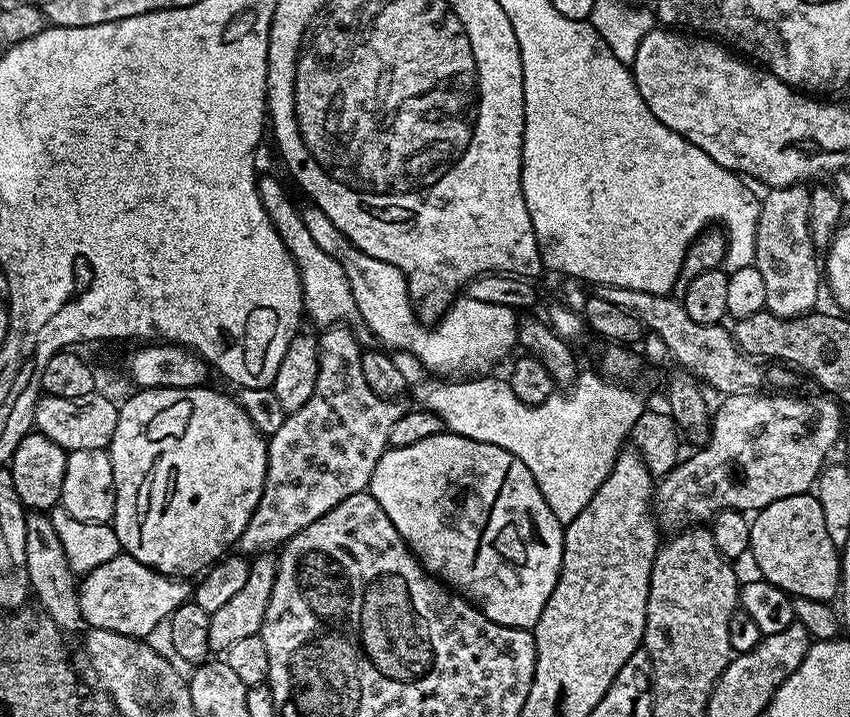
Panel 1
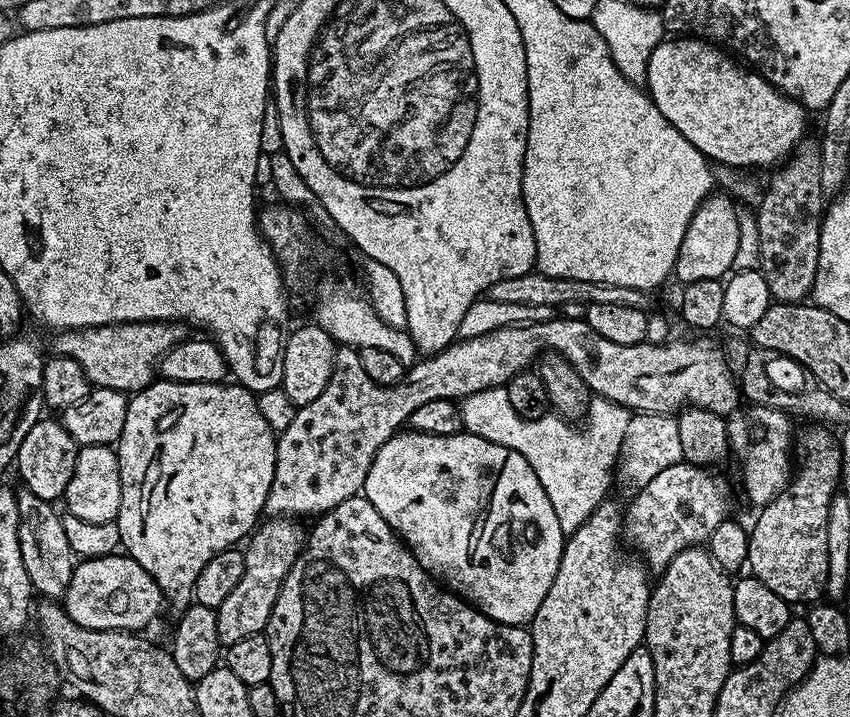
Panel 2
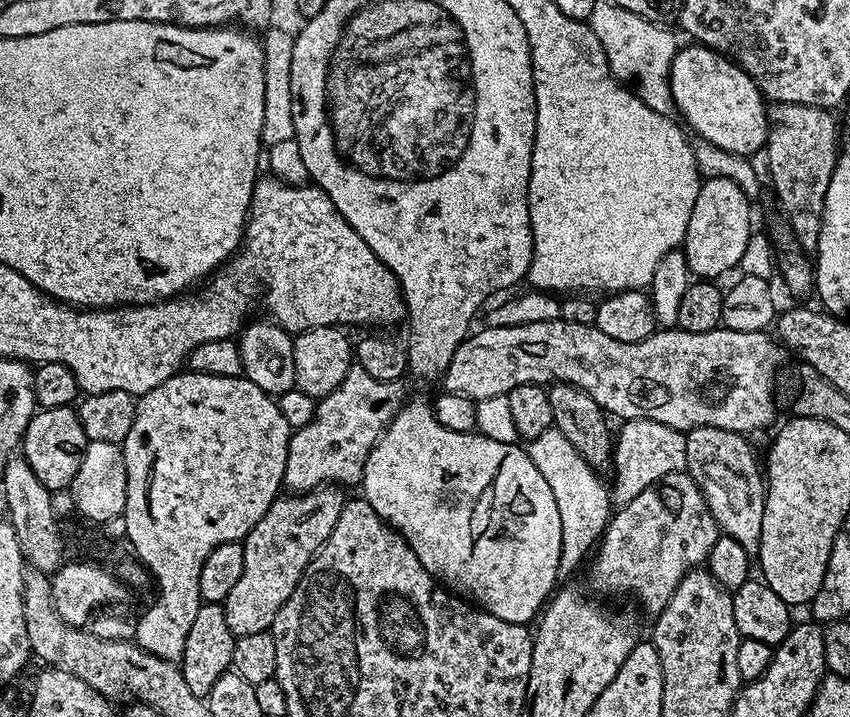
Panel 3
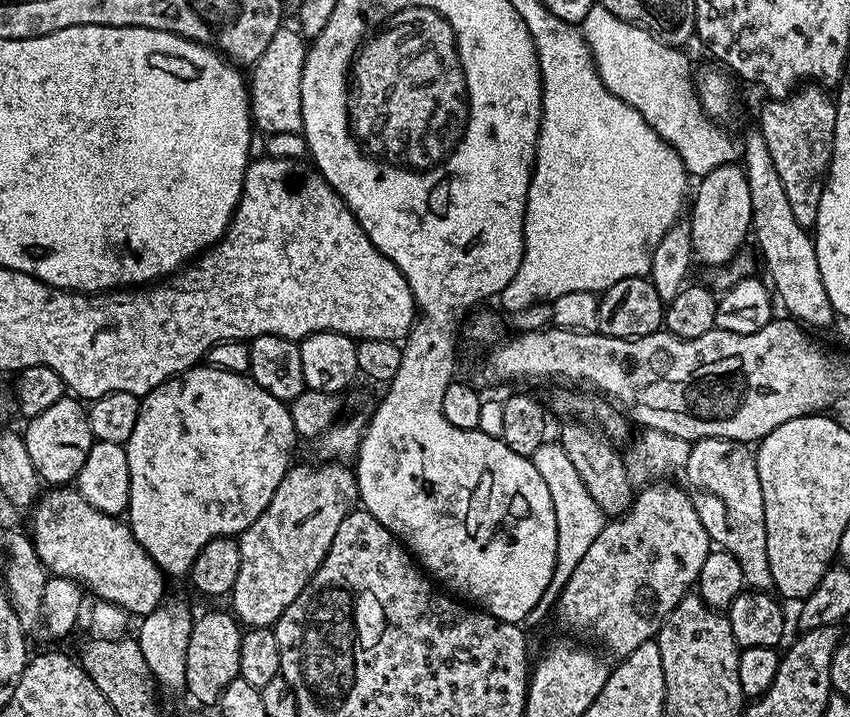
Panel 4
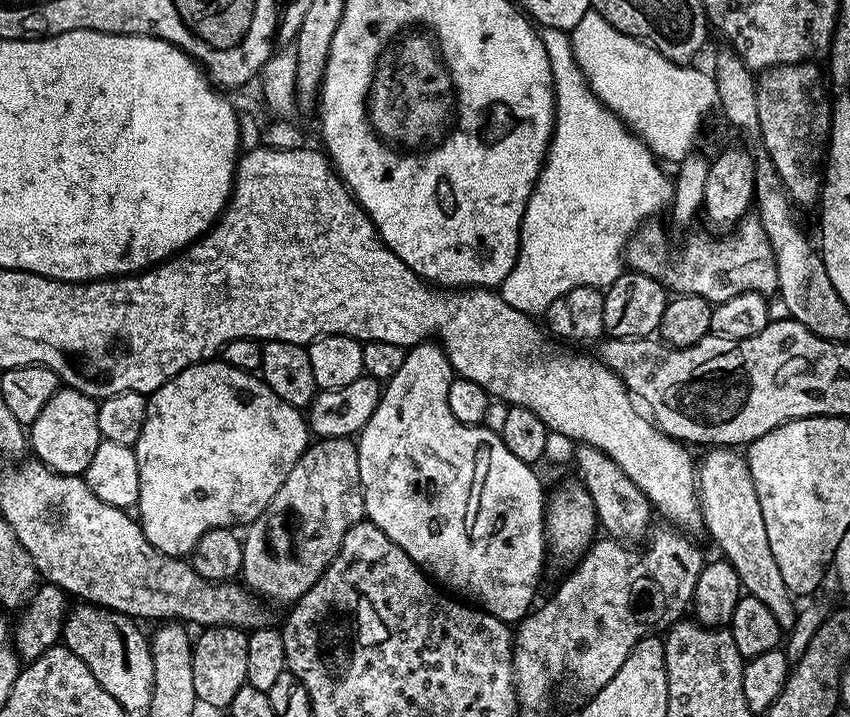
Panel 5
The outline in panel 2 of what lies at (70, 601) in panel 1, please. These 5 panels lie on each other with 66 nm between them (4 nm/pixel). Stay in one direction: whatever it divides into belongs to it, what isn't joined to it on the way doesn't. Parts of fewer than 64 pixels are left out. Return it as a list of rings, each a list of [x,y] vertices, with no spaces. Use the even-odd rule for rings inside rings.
[[[27,490],[16,492],[16,505],[18,506],[18,550],[22,550],[22,566],[26,566],[26,574],[33,589],[41,597],[59,601],[70,586],[70,578],[78,563],[78,557],[70,546],[70,538],[66,538],[61,513],[56,513],[57,505],[53,501],[38,498]]]

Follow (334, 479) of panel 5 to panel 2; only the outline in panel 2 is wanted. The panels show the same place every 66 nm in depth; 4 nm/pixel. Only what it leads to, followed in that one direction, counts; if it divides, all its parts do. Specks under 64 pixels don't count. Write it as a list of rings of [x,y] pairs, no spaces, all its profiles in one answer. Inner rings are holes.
[[[268,518],[251,533],[247,541],[248,548],[243,549],[246,570],[242,570],[242,582],[234,586],[226,602],[222,602],[222,606],[216,609],[221,645],[242,642],[242,638],[259,636],[267,629],[274,602],[282,590],[282,582],[304,551],[306,532],[296,524],[299,523],[292,518]]]

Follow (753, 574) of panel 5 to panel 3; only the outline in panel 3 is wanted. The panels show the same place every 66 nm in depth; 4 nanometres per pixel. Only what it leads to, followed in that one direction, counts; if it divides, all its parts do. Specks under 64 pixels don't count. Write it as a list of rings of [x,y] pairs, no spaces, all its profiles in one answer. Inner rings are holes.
[[[714,426],[691,428],[685,438],[686,462],[688,463],[686,471],[693,482],[700,487],[706,506],[716,520],[717,529],[723,535],[734,538],[734,542],[738,542],[738,546],[742,546],[749,554],[756,554],[760,551],[766,480],[762,475],[761,465],[760,468],[756,465],[756,456],[752,453],[748,440],[747,435],[730,430],[718,430]]]

